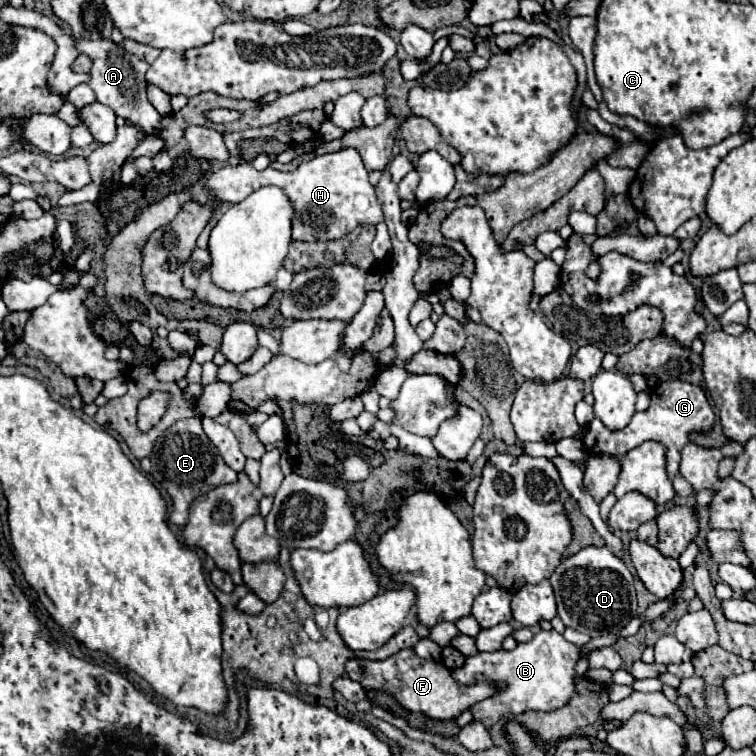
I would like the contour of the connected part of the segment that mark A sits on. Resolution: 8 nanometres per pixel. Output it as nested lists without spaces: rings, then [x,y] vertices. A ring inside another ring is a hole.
[[[78,39],[76,47],[80,47],[80,53],[88,55],[92,59],[92,79],[90,87],[96,93],[98,101],[102,105],[108,105],[118,117],[128,119],[136,125],[140,125],[148,135],[156,135],[160,131],[162,115],[154,109],[154,105],[146,99],[146,79],[144,73],[148,69],[148,63],[144,59],[138,59],[136,55],[128,53],[122,45],[116,45],[110,39]]]

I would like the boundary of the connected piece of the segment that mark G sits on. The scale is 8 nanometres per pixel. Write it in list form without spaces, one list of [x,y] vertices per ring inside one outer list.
[[[664,381],[658,383],[652,391],[650,391],[652,403],[646,411],[642,413],[634,413],[632,421],[624,427],[624,429],[616,429],[610,431],[600,419],[592,419],[588,429],[586,429],[586,437],[584,437],[584,445],[590,453],[610,453],[610,455],[618,455],[622,457],[626,451],[642,445],[644,441],[660,441],[668,447],[668,475],[674,483],[676,495],[680,497],[688,497],[694,493],[692,485],[680,475],[680,455],[682,455],[682,447],[686,443],[690,443],[690,433],[700,433],[700,435],[708,435],[714,429],[714,411],[706,399],[706,393],[688,383],[688,381]]]

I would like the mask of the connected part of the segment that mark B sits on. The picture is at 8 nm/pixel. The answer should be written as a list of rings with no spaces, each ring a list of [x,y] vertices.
[[[540,631],[528,643],[518,643],[512,651],[494,651],[494,653],[478,653],[466,657],[464,665],[454,669],[452,675],[458,683],[474,683],[474,681],[500,681],[504,687],[490,699],[476,703],[472,707],[474,719],[492,727],[502,715],[518,715],[524,711],[556,711],[570,703],[576,693],[576,663],[580,661],[582,647],[564,639],[558,631]]]

